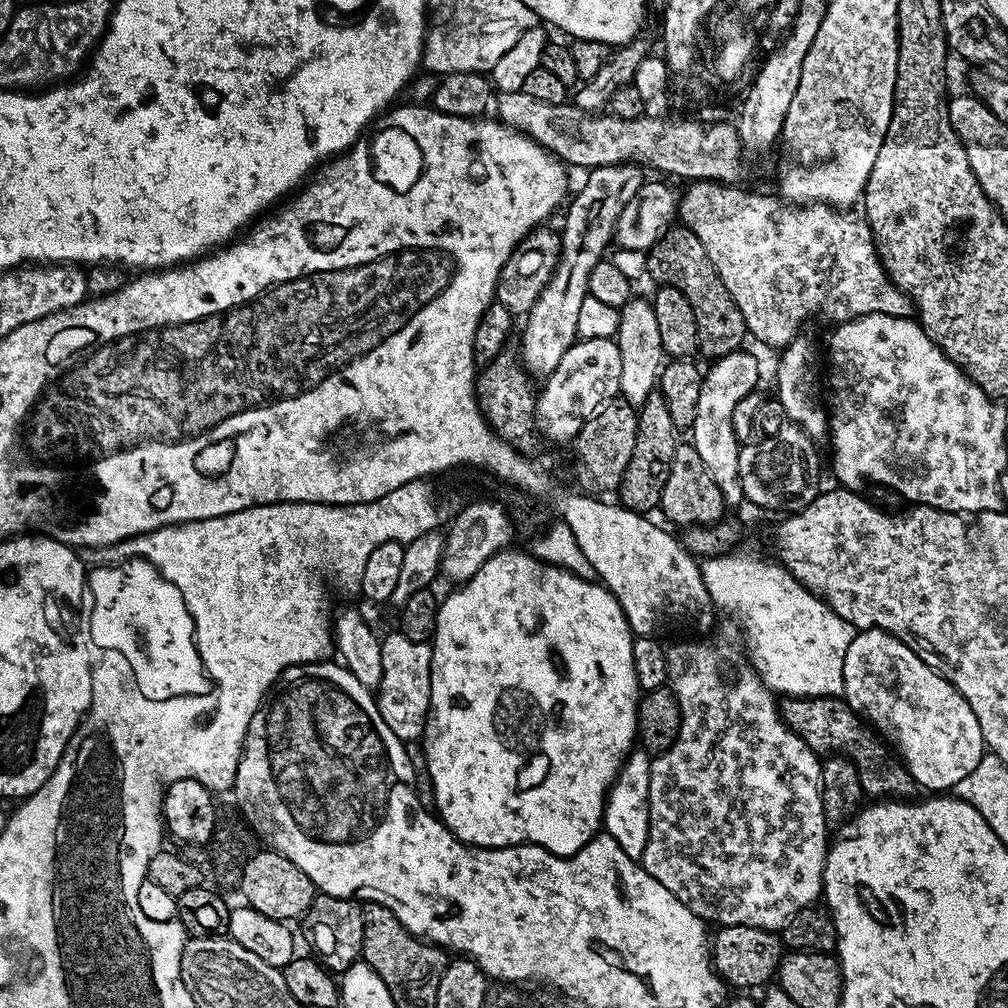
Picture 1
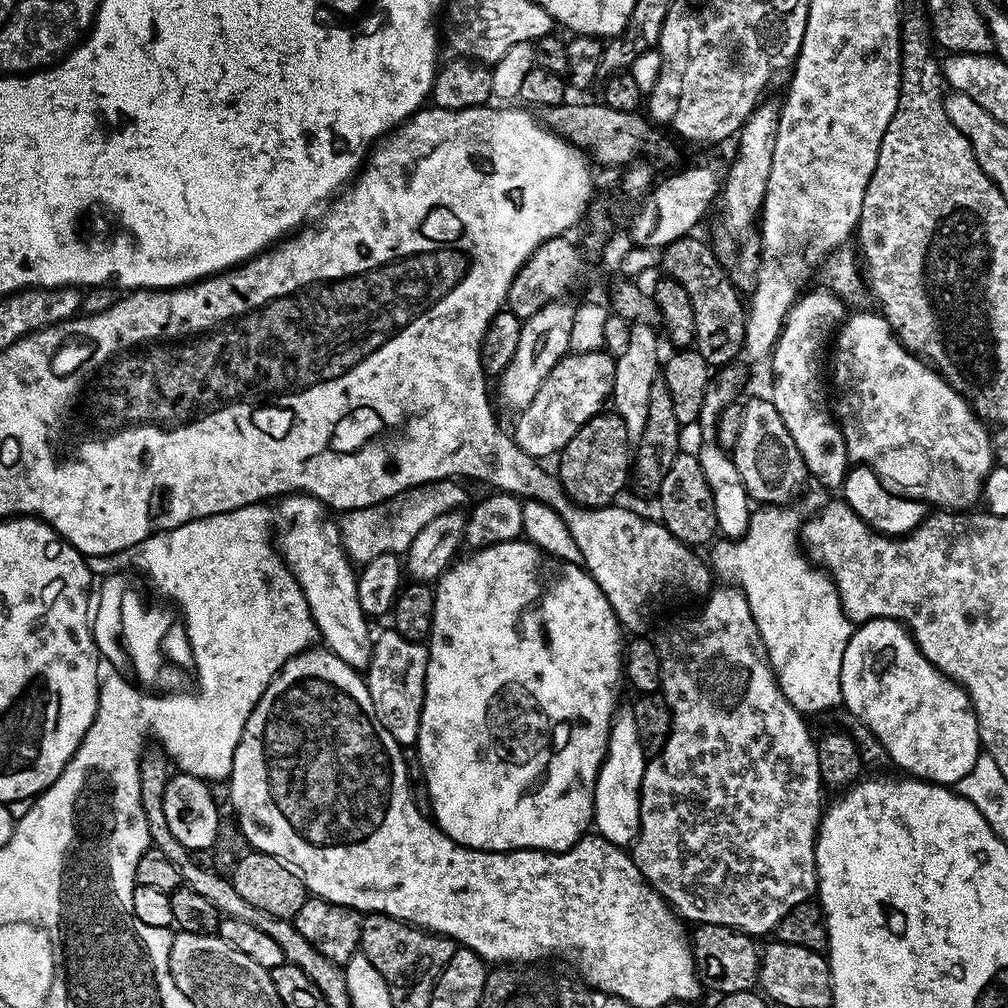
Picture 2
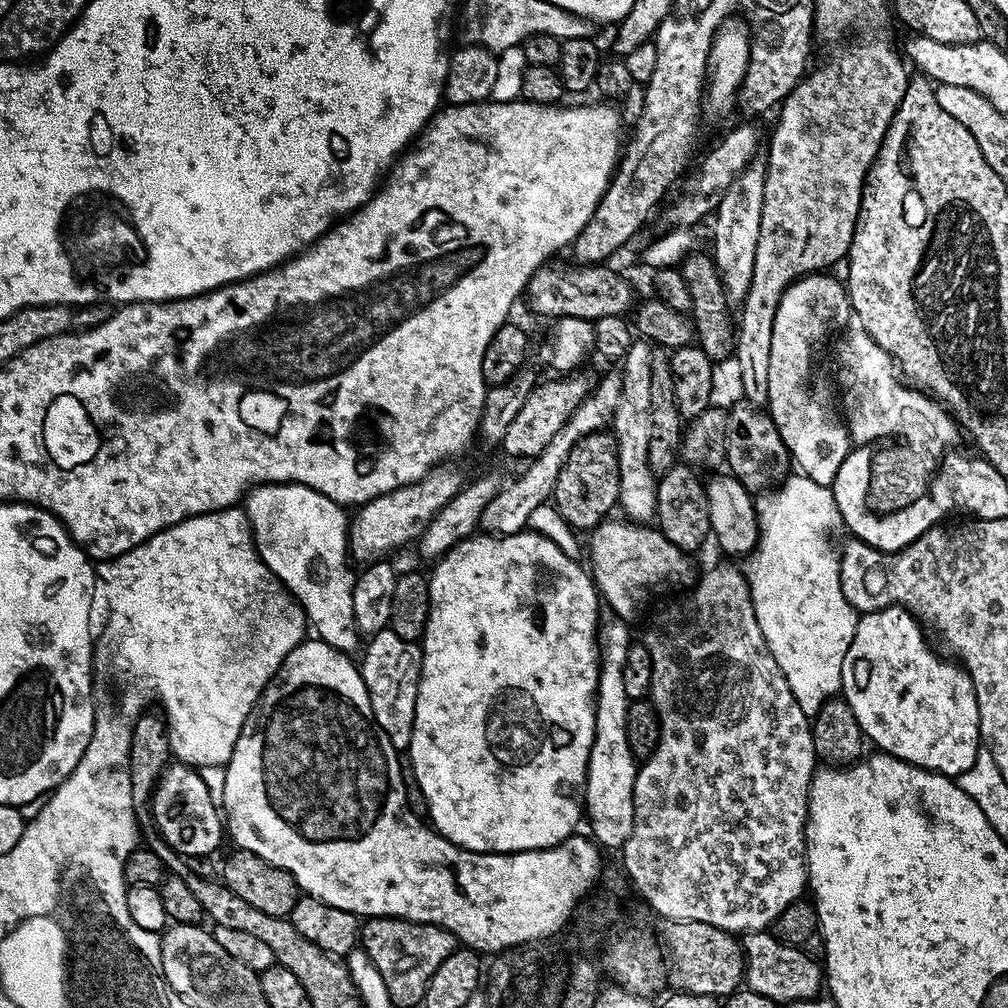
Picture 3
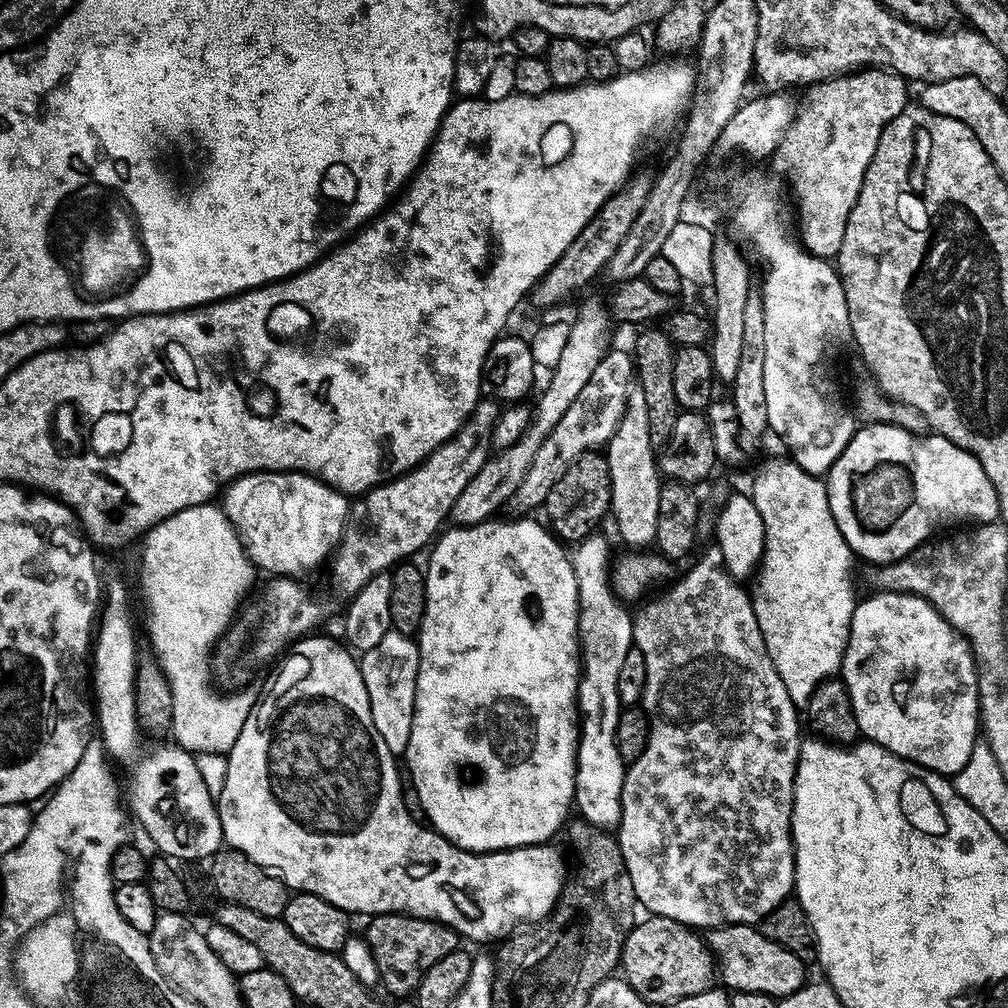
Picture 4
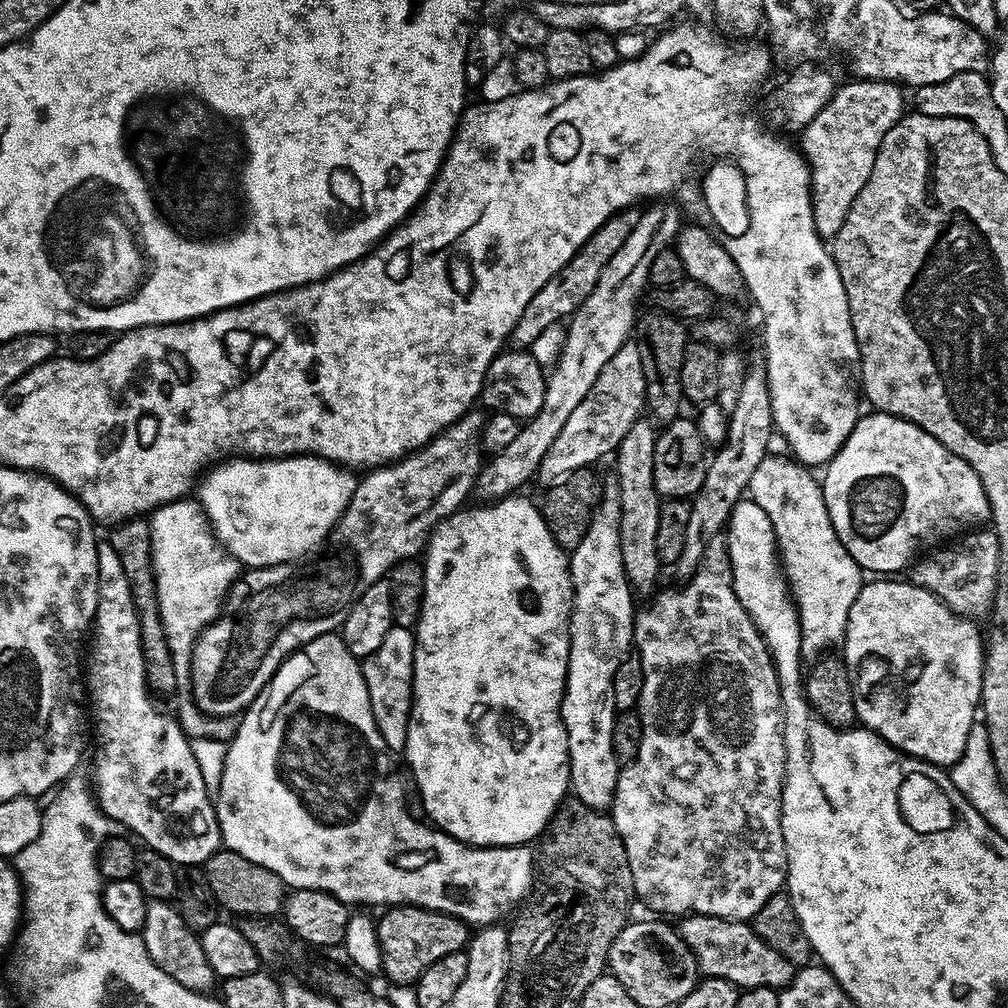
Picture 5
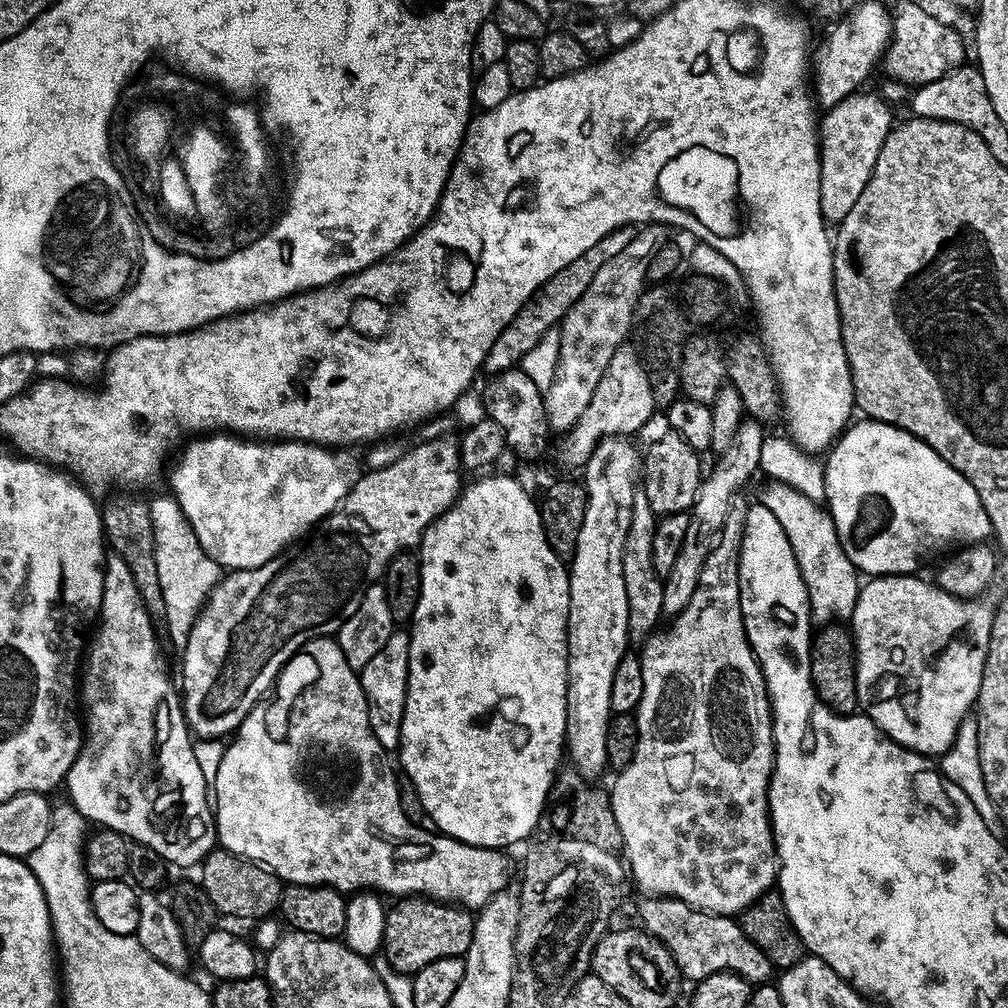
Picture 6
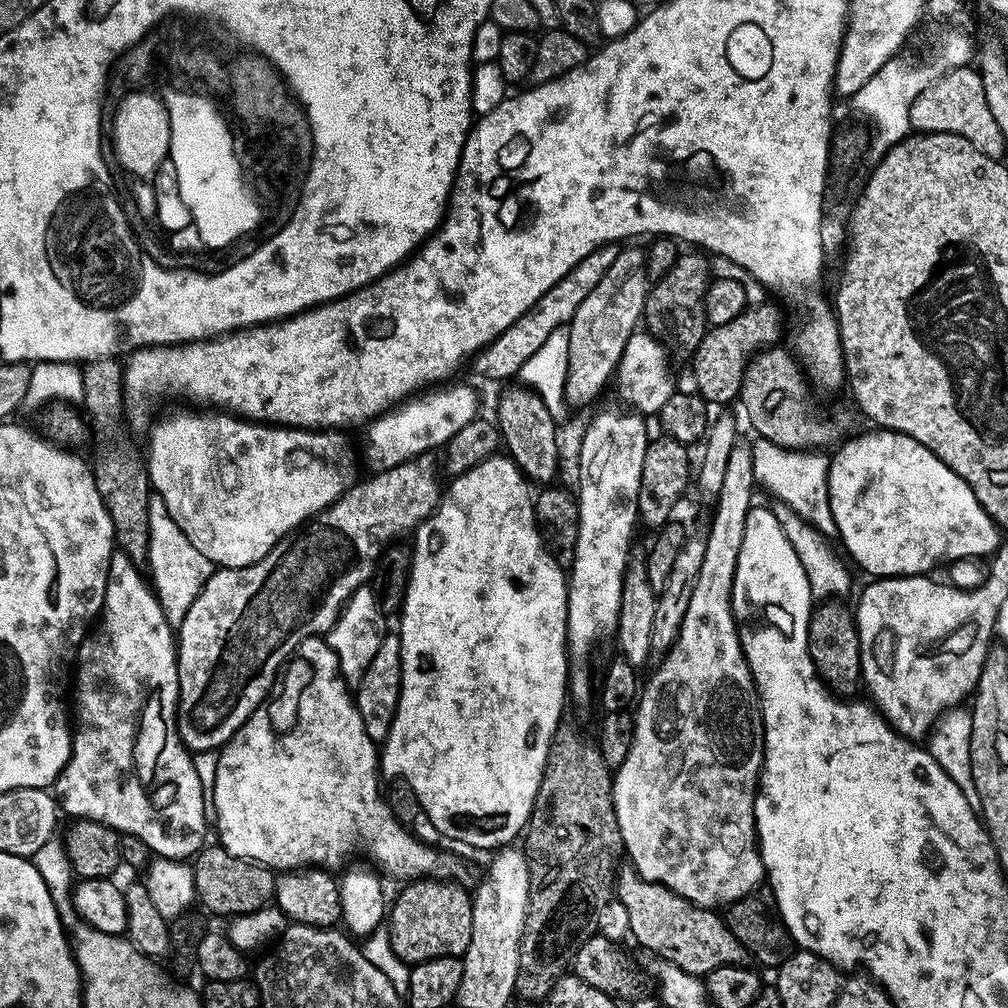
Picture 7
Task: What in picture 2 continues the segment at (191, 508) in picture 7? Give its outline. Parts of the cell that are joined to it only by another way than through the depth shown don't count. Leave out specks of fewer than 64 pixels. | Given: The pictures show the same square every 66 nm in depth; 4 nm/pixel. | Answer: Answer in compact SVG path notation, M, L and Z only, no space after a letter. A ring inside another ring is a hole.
M289 494L279 504L284 533L281 536L279 533L278 551L310 606L323 647L342 658L346 666L367 669L372 657L374 632L368 629L370 617L362 610L362 602L358 602L358 572L344 551L339 523L331 520L329 509L312 496Z

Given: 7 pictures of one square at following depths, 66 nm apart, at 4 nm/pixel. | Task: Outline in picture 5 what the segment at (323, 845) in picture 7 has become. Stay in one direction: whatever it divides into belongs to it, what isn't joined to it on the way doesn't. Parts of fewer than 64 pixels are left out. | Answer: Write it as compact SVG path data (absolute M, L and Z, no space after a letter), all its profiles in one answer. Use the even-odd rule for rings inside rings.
M327 632L306 642L295 652L291 652L280 663L280 669L268 681L268 686L262 693L263 700L264 705L260 705L260 702L253 703L239 717L240 724L238 720L230 737L232 745L229 746L228 753L224 756L224 769L220 772L220 793L215 793L214 796L220 838L227 851L242 854L242 858L250 858L250 862L258 862L258 866L266 866L266 870L278 874L278 878L282 878L282 882L289 889L322 890L349 906L355 906L355 904L384 904L383 906L412 904L415 908L425 908L453 916L469 926L495 925L497 922L503 921L500 919L507 912L515 913L533 895L531 847L490 848L463 844L461 840L447 836L439 828L414 819L408 812L408 807L404 804L406 784L405 781L400 781L400 776L396 773L395 766L392 765L393 753L389 752L386 742L374 722L370 694L366 690L364 681L364 669L361 661L346 646L343 635Z

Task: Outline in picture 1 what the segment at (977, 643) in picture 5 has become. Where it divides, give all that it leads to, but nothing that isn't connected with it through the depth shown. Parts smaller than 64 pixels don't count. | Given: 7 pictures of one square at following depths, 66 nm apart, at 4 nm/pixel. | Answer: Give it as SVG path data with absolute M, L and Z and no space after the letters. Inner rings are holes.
M865 628L853 635L850 650L846 650L842 696L852 709L866 714L867 719L885 737L892 736L891 743L900 747L898 756L904 767L921 789L929 788L929 793L944 794L955 789L956 784L962 782L962 778L966 778L966 774L970 774L970 770L974 770L974 766L978 766L984 757L986 745L982 738L982 726L978 726L978 718L974 718L970 702L958 694L947 678L926 666L926 662L922 662L922 658L918 658L910 646L881 628Z

